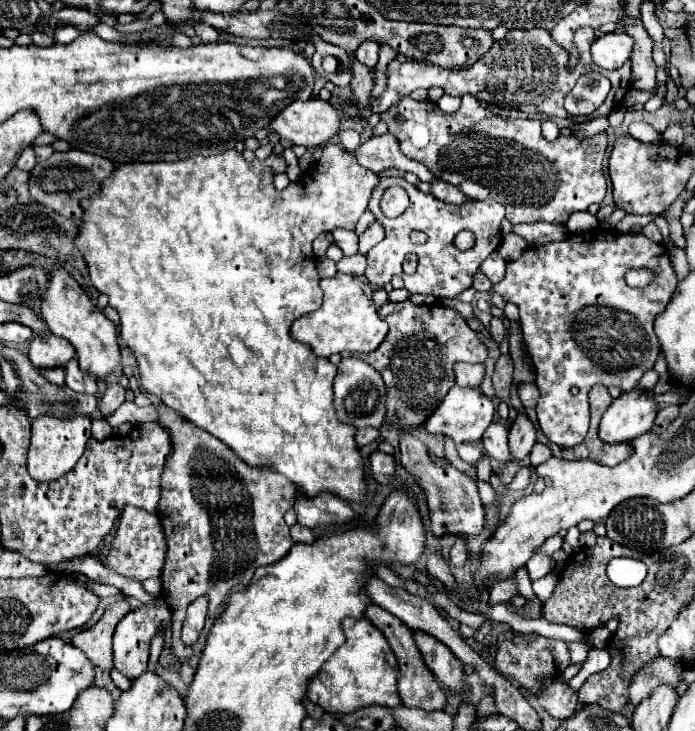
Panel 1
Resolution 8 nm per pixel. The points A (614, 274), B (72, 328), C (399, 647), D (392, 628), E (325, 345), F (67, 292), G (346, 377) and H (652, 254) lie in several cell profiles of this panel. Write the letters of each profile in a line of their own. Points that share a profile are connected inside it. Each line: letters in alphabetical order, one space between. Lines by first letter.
A H
B F
C D
E
G

